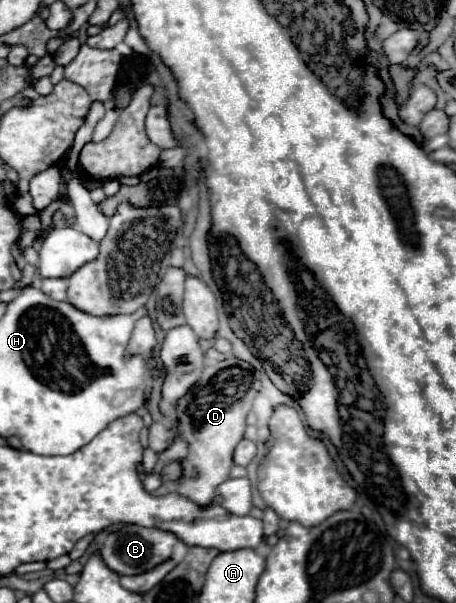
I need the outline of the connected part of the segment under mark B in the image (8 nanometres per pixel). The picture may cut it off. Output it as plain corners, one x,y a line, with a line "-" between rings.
125,526
119,532
107,536
105,546
101,550
103,562
117,574
143,574
159,566
161,562
171,558
171,550
177,544
177,536
159,528
143,528
143,526

